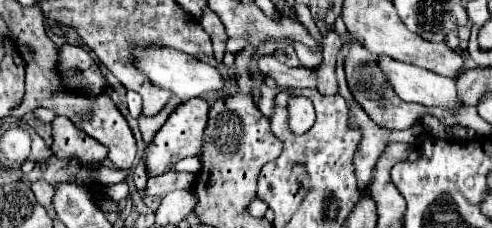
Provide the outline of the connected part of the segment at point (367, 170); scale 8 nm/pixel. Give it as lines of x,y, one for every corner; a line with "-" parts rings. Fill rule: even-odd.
338,56
338,62
336,62
336,76
338,76
340,94
348,100
348,106
350,106
350,126
358,126
358,130
362,130
362,142
358,144
358,150
354,154
354,174
358,178
358,188
364,190
372,180
372,170
374,170
378,158
382,156
382,150
386,148
386,144
388,142
416,144
418,136
422,134
422,128
418,128
418,130
408,128
404,132
398,132
398,130
386,130
386,128
378,126
358,106
358,102
354,102
354,96
350,94
350,88
348,88
348,82
344,76
342,56

